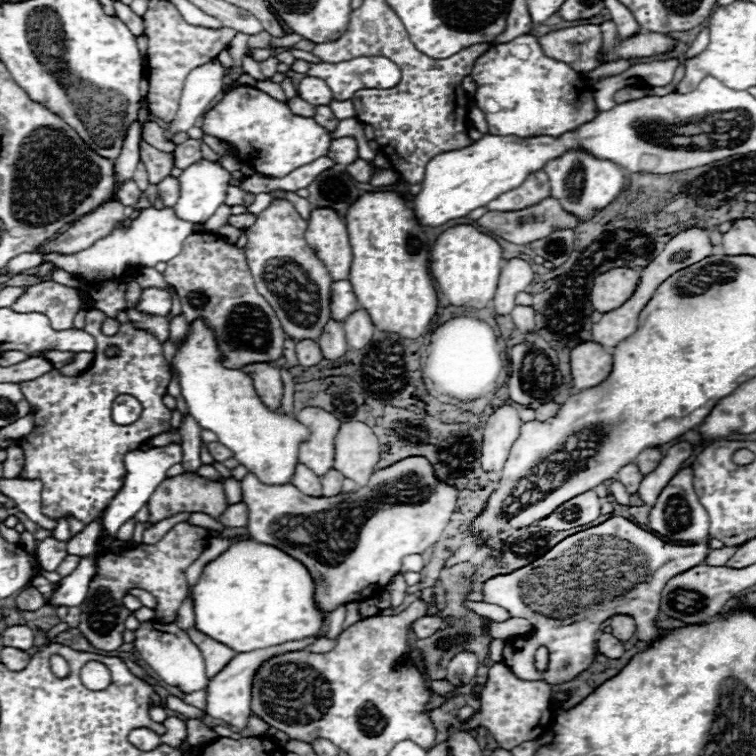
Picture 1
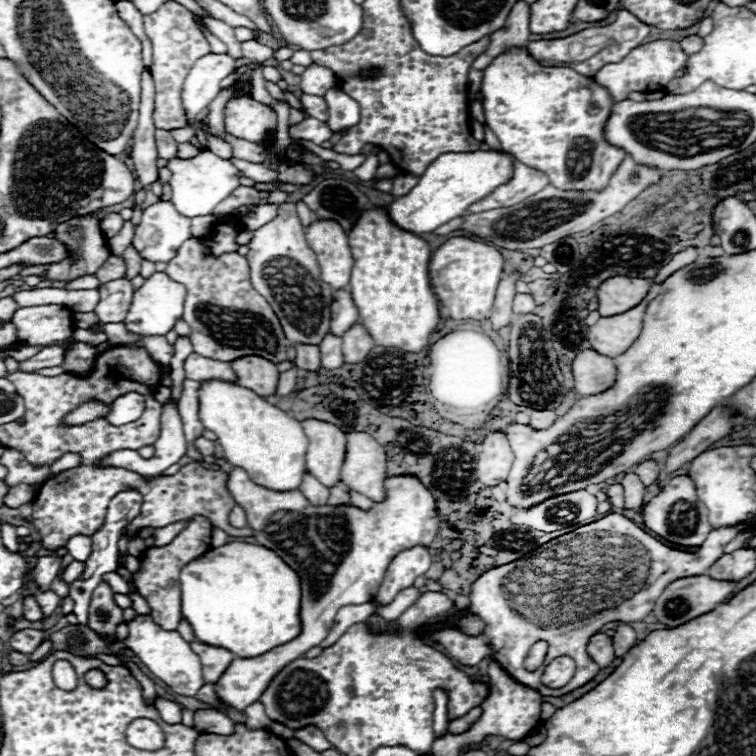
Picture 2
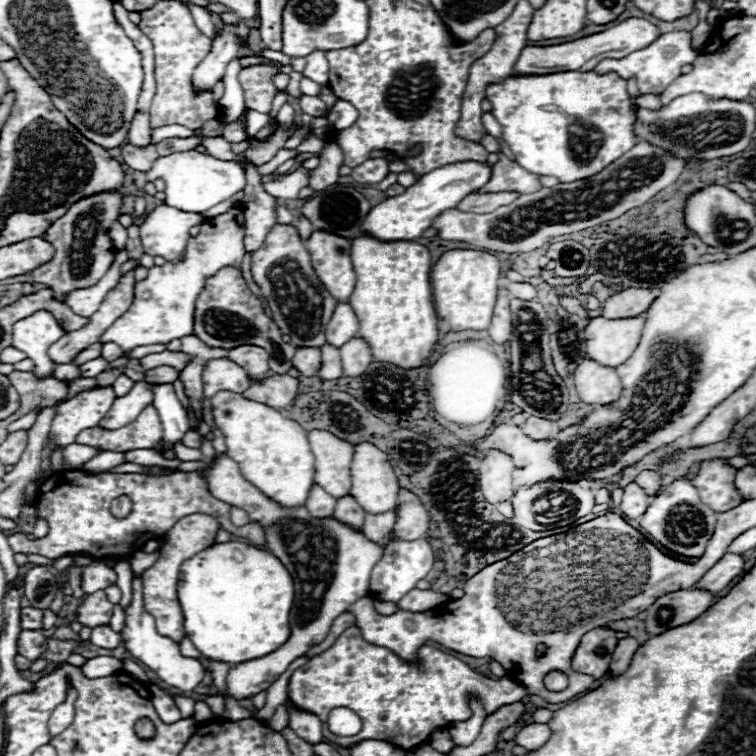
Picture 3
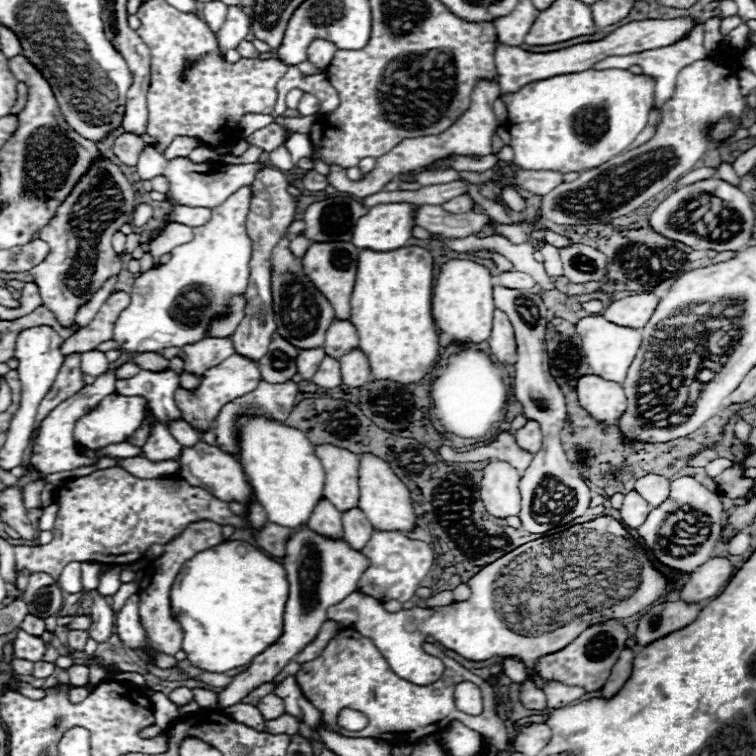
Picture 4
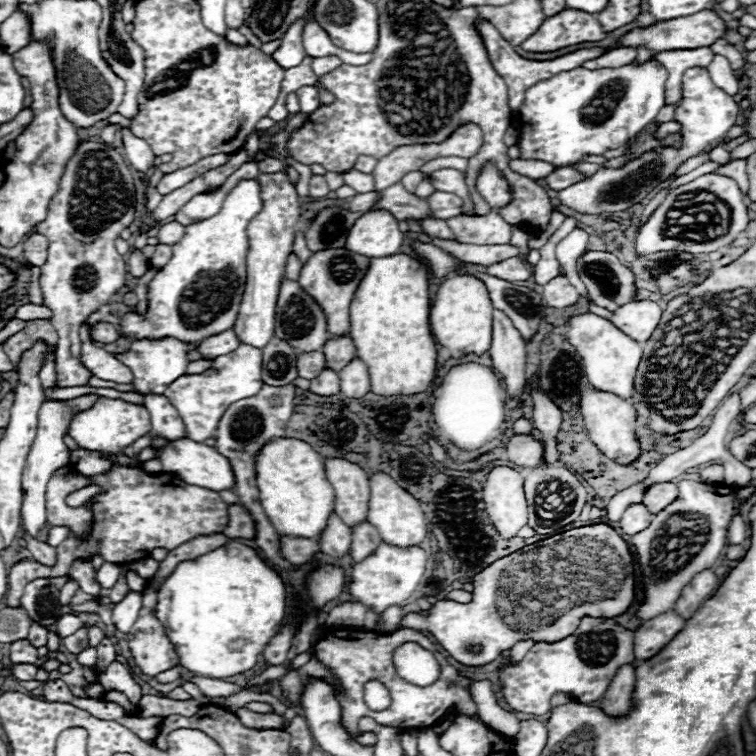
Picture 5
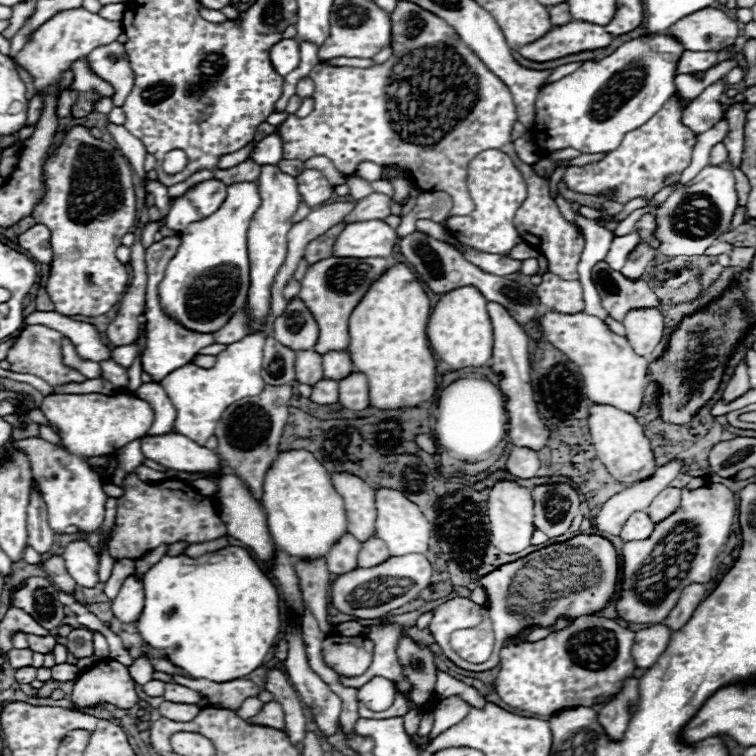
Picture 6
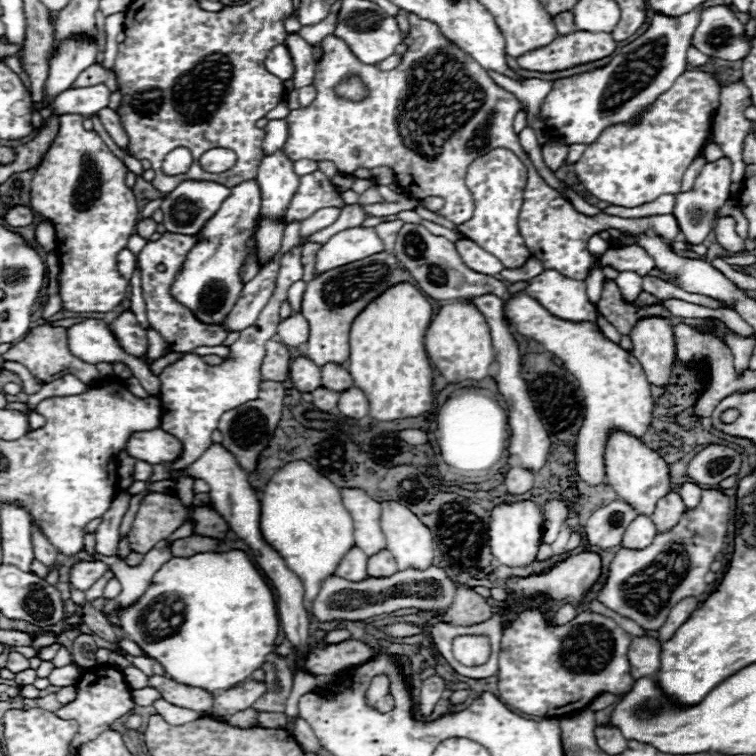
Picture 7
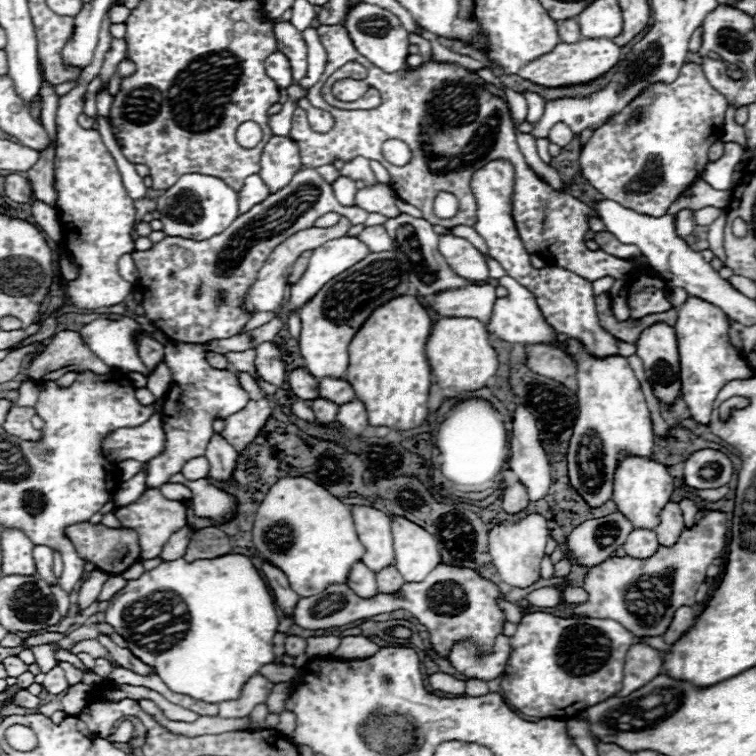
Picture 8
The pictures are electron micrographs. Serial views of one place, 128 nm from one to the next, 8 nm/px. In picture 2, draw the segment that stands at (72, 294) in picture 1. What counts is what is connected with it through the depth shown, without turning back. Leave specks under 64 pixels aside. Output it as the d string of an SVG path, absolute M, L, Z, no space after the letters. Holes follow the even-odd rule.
M86 276L86 278L78 278L70 284L66 284L66 288L72 288L72 290L80 290L80 288L98 288L100 286L100 280L94 278L94 276ZM46 304L18 308L12 322L16 326L16 338L20 346L48 346L52 342L66 340L72 334L68 306Z

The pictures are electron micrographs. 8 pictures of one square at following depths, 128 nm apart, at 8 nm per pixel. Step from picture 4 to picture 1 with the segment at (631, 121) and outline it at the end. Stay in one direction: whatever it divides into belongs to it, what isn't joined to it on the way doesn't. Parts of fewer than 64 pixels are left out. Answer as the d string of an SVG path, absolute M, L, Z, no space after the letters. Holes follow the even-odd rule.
M522 36L494 46L478 58L472 70L476 82L476 106L488 120L494 136L552 136L578 130L582 124L596 118L596 102L592 86L580 82L580 76L564 62L544 56L536 36ZM568 150L566 154L550 160L544 164L544 172L550 178L552 194L560 198L562 208L576 214L576 216L588 216L592 208L604 208L608 206L616 194L622 188L624 172L610 160L602 160L592 156L586 150Z

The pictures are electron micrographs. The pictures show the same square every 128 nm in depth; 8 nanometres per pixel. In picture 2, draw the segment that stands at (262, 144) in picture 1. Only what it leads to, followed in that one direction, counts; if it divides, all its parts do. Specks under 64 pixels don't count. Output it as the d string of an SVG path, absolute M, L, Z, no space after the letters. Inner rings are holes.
M248 96L230 98L224 110L224 126L236 138L264 144L270 140L268 130L276 128L276 112ZM314 118L302 120L300 124L288 128L288 132L294 138L306 138L306 140L310 140L314 144L322 144L322 142L332 138L332 130L328 128L328 124L326 122L318 122Z

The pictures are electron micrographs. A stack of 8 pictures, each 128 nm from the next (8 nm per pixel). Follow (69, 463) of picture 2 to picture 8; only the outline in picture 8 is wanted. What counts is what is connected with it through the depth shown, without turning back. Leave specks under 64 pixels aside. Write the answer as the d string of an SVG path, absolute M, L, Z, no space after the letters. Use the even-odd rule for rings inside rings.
M156 410L142 426L110 432L102 440L100 448L110 462L122 462L128 458L138 462L152 460L164 450L162 410Z

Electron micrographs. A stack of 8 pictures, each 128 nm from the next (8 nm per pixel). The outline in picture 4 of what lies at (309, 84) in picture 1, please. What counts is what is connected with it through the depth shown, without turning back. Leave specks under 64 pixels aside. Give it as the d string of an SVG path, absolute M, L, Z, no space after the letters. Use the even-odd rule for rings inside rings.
M312 40L312 44L308 46L308 60L320 68L328 66L330 60L334 58L334 54L338 52L338 48L332 42L326 40Z

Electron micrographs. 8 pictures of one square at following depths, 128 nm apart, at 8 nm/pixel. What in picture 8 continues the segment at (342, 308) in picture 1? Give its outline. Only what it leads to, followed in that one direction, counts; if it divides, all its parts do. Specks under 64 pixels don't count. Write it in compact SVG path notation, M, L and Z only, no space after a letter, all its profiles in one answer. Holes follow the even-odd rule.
M322 378L318 384L320 398L334 402L336 406L342 406L346 402L354 400L354 390L348 382L344 380L334 380L334 378Z

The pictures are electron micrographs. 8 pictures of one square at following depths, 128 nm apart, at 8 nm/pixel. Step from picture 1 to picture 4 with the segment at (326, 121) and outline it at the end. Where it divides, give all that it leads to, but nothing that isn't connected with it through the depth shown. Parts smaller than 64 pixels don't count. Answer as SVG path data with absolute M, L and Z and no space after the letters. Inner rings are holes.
M302 94L300 104L298 104L298 112L302 116L316 116L316 112L320 112L320 104L318 98L312 94Z

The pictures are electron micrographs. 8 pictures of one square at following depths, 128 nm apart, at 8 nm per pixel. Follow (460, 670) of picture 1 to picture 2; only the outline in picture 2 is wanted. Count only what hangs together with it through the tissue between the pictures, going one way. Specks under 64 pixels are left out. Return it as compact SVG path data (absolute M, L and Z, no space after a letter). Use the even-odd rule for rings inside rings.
M610 512L596 522L542 544L520 560L490 568L478 580L474 580L468 594L468 610L486 622L486 628L480 636L468 636L452 626L434 630L418 628L416 634L420 640L440 642L448 650L450 658L464 666L474 666L480 660L490 658L498 662L516 682L540 692L542 696L564 696L588 684L598 674L598 666L594 666L586 654L586 644L592 634L596 634L608 622L636 622L648 616L654 596L662 594L662 590L678 578L706 574L706 570L722 556L724 546L748 526L750 522L742 522L738 526L712 530L698 552L690 554L664 546L626 516ZM608 596L632 598L620 600L622 604L616 608L608 608ZM538 640L546 640L550 648L546 664L530 674L524 668L524 660L530 646ZM558 656L570 656L576 664L576 674L568 682L568 688L550 690L542 684L540 676L544 674L544 668Z

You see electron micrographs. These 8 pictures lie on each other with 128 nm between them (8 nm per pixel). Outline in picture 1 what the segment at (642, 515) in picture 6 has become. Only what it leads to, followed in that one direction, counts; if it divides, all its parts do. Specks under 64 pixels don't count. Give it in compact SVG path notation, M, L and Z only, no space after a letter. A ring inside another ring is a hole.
M636 464L624 466L624 468L620 470L620 474L618 474L618 480L626 486L628 494L636 494L636 492L638 492L642 478L644 478L644 476L640 474L640 470L638 470L638 466L636 466Z

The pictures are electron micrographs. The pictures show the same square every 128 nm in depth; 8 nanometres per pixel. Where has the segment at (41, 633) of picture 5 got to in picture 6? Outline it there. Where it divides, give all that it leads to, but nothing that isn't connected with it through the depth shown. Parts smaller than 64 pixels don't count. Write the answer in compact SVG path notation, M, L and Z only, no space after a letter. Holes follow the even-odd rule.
M26 636L30 650L32 652L40 652L40 654L48 654L54 650L56 640L52 636Z

